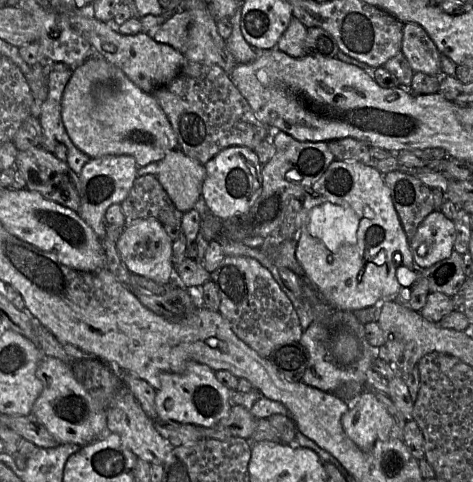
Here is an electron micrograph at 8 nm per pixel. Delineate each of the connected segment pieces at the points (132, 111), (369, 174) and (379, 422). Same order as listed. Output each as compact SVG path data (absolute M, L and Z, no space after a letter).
M98 55L72 69L62 95L61 116L72 142L90 158L130 155L135 158L137 166L142 167L162 161L169 152L178 149L176 135L155 96L142 91L120 68Z
M352 161L332 162L302 198L300 229L295 238L296 257L306 280L323 299L341 311L353 312L395 299L402 286L396 271L400 266L419 270L414 263L410 241L393 204L383 174L375 167Z
M363 391L342 417L346 435L362 450L391 438L393 418L373 391Z

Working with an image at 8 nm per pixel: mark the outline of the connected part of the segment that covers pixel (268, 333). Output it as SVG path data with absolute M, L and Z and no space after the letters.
M226 256L210 275L219 291L220 314L230 324L236 336L261 357L270 357L273 350L284 343L300 342L304 330L293 304L271 272L260 262L251 257Z

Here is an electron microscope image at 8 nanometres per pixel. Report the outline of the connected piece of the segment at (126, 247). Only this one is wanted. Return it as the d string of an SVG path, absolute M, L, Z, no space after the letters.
M140 219L126 224L116 242L116 249L121 261L130 273L149 278L154 282L168 286L177 281L174 274L173 241L168 236L162 223L156 219Z

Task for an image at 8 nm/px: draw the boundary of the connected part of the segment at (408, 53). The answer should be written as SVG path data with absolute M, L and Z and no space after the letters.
M404 23L402 54L415 72L442 77L441 53L420 25Z

